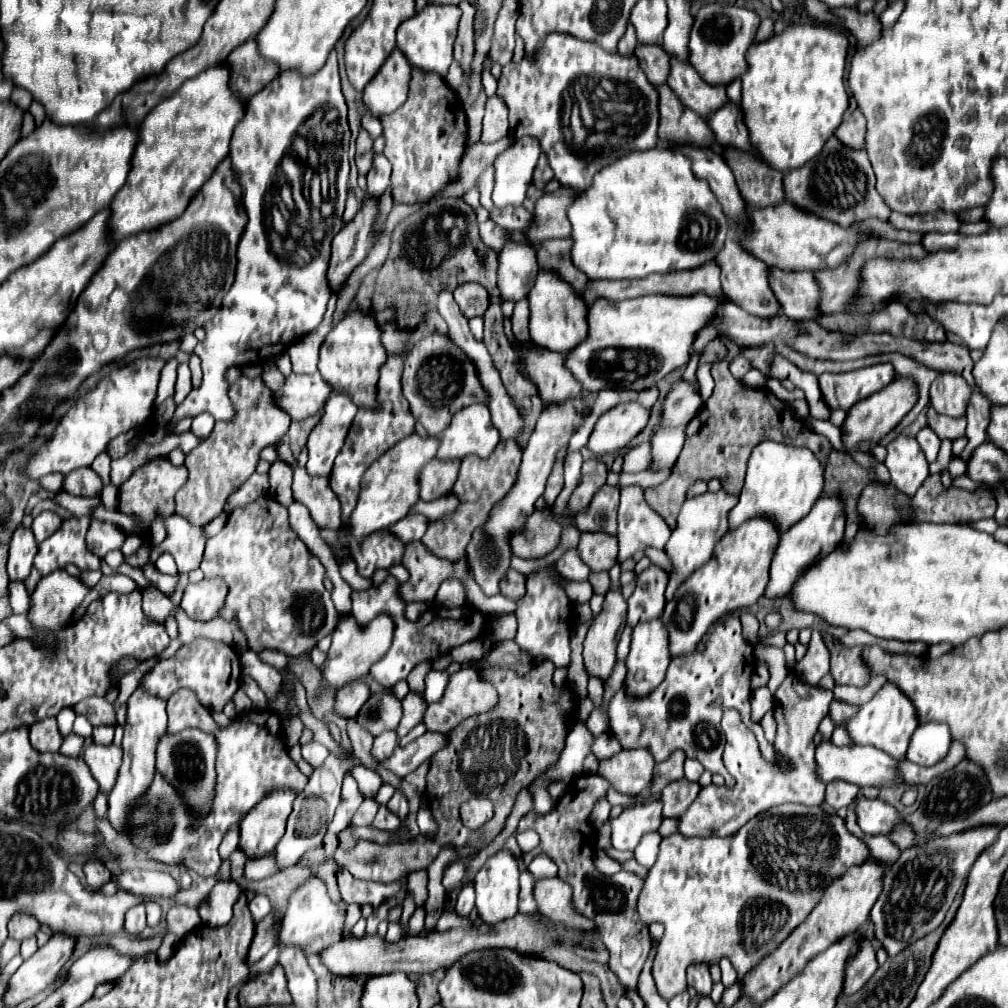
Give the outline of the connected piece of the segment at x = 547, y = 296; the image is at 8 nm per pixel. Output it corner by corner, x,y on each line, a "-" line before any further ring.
540,269
536,277
536,285
530,295
530,337
536,347
552,349
560,355
570,353
576,345
580,345
588,335
588,307
582,297
572,289
570,283
562,281
558,275

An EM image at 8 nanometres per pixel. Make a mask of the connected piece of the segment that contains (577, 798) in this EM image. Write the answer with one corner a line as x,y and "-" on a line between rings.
582,775
572,785
572,801
560,801
548,815
524,815
520,819
518,833
526,829
534,829
540,835
540,845
530,853
522,853
522,861
524,865
530,865
534,855
538,855
540,851
548,853
554,859
554,863
558,865
558,877
570,883
574,889
574,895
572,895
574,907
578,909
580,915
596,923
596,929
610,951
608,965
612,973
616,973
616,977
626,989
638,991
638,975
652,947
648,927
640,921
636,911
636,901
638,901
644,879
626,871
620,871
612,877
604,877
602,873
596,871
592,863
596,833
590,827
588,819
590,819
590,811
594,803
606,795
608,787
610,787
608,781
604,781
604,777
600,775

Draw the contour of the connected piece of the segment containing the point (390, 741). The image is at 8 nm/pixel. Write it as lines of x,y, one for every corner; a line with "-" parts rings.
388,731
388,733
382,733
380,737
374,739
374,745
372,745
372,757
376,761
384,761
392,755
394,747
398,745
398,737
396,737
396,731

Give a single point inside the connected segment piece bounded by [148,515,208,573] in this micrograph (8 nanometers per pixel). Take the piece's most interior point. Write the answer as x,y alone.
185,543

